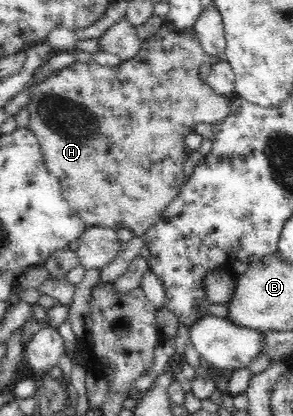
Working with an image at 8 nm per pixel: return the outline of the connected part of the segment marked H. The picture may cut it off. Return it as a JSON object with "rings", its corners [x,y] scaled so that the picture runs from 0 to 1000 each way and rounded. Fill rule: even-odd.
{"rings":[[[563,50],[549,82],[529,82],[485,99],[471,130],[454,142],[413,147],[396,159],[341,159],[321,147],[300,151],[259,149],[184,173],[154,192],[126,200],[102,212],[102,243],[89,260],[102,272],[96,310],[102,310],[137,341],[137,358],[147,373],[147,387],[167,416],[205,435],[205,452],[215,474],[232,483],[246,505],[294,536],[297,546],[352,543],[355,548],[396,550],[437,548],[457,567],[488,570],[498,553],[526,543],[543,524],[553,524],[556,505],[590,483],[608,466],[614,450],[631,438],[621,394],[635,389],[635,351],[628,332],[659,310],[659,300],[700,296],[730,298],[758,293],[785,274],[792,248],[751,226],[737,226],[720,207],[683,190],[683,156],[703,144],[703,130],[676,96],[672,82],[648,72],[611,82],[590,72]]]}

